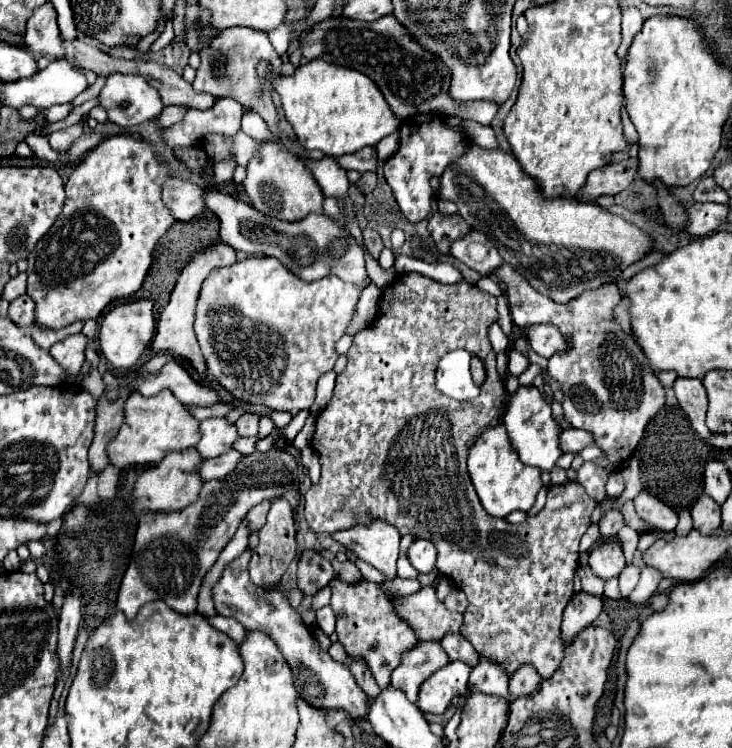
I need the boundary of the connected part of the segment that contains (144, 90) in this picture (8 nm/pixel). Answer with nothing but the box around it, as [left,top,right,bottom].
[99,73,163,127]

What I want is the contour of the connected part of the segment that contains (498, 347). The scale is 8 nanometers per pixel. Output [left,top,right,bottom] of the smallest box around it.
[489,321,509,351]

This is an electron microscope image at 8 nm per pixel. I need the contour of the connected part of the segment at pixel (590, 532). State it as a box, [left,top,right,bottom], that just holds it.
[580,523,600,554]

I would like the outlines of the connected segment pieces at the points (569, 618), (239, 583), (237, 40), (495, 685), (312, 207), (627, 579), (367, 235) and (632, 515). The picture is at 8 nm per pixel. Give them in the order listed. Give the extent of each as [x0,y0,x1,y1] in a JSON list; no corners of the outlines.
[[561,591,603,641],[211,549,367,719],[199,27,303,157],[469,657,511,697],[243,143,325,221],[619,565,639,597],[363,229,383,259],[621,501,653,533]]

